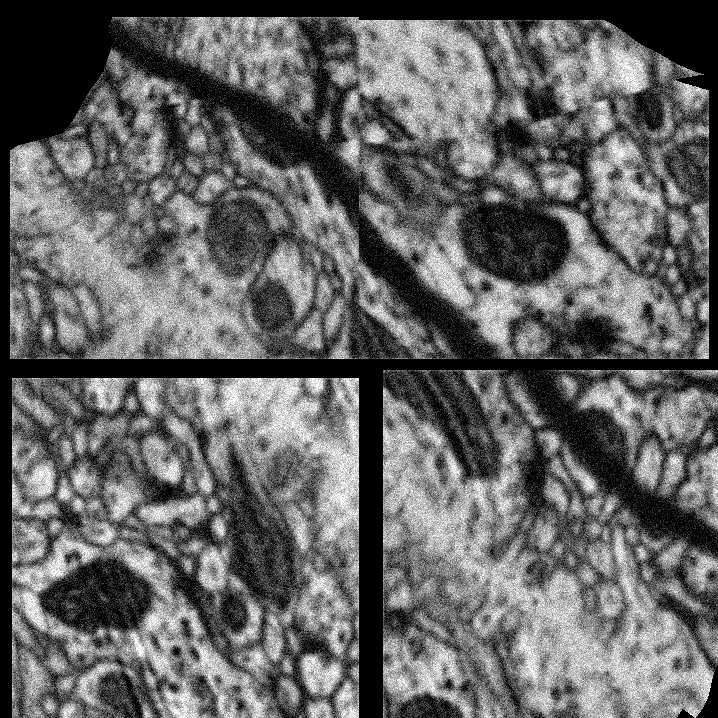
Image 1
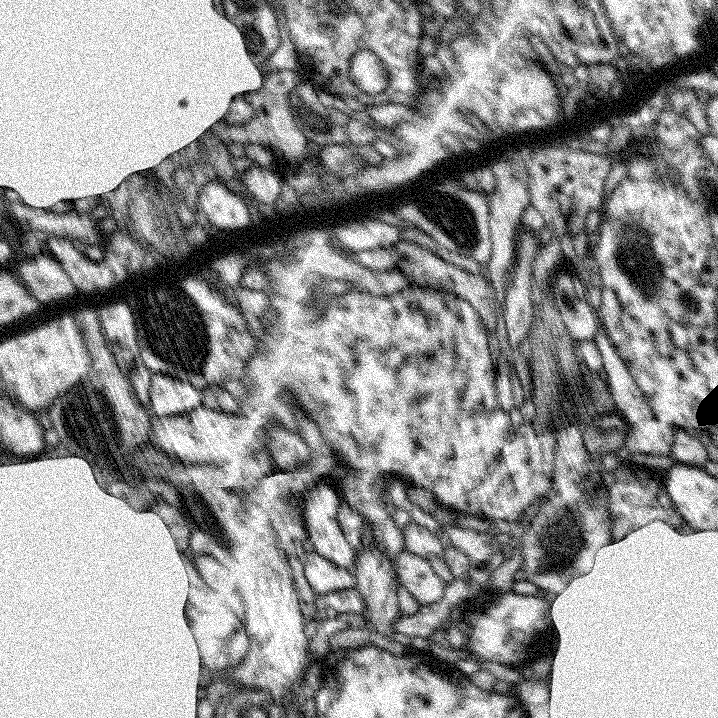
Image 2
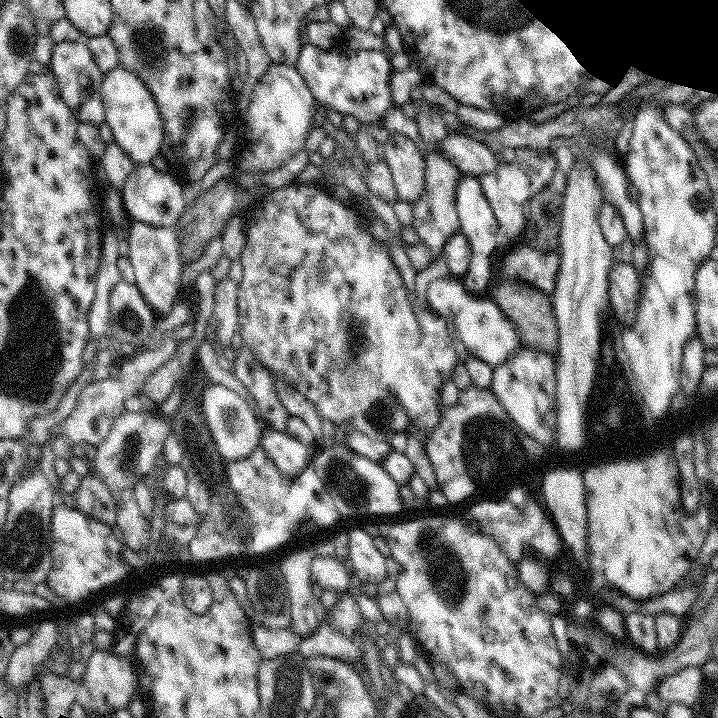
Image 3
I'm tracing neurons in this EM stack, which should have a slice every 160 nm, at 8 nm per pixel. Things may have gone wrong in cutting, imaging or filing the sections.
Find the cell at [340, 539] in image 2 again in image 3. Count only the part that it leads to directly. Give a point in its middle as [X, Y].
[478, 223]

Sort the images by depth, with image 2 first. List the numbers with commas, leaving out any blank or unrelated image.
2, 3, 1

